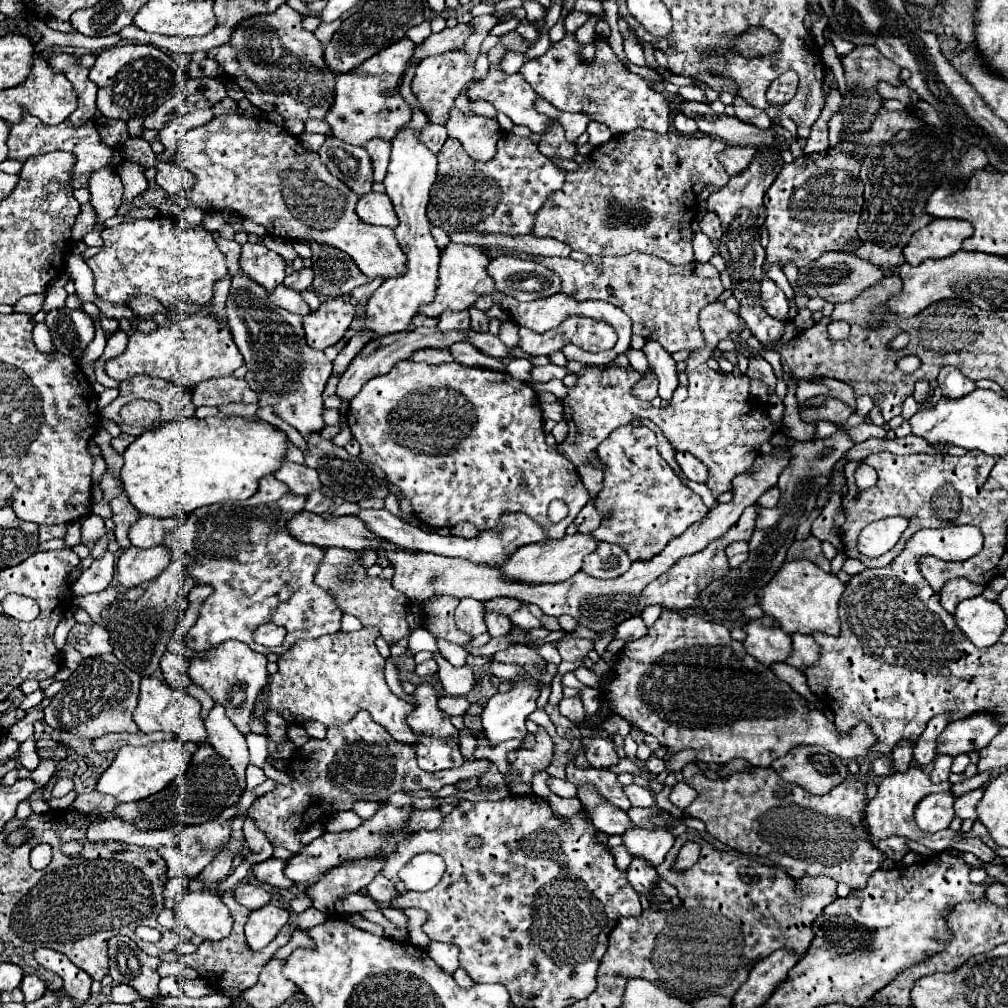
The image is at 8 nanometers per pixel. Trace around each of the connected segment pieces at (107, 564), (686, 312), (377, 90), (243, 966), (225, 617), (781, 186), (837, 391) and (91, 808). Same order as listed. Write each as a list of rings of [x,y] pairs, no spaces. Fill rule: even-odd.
[[[106,552],[100,560],[94,560],[94,564],[86,572],[82,572],[82,576],[72,586],[72,592],[76,596],[102,592],[112,584],[112,578],[114,578],[114,554]]]
[[[630,252],[628,256],[588,256],[584,262],[576,262],[572,258],[536,258],[546,268],[558,272],[562,278],[562,292],[570,294],[578,300],[604,300],[618,308],[622,308],[632,318],[632,332],[646,338],[646,340],[658,340],[666,352],[676,350],[696,350],[702,346],[702,332],[698,328],[698,314],[706,304],[712,304],[722,292],[724,286],[720,282],[720,272],[708,262],[692,262],[686,266],[674,266],[668,264],[662,258],[642,254],[642,252]]]
[[[402,38],[394,42],[390,48],[370,56],[366,62],[362,62],[354,70],[336,76],[334,108],[330,108],[326,116],[326,122],[330,124],[332,134],[336,138],[354,146],[362,146],[372,138],[392,140],[398,128],[410,122],[412,110],[398,92],[398,84],[402,80],[402,74],[406,70],[410,56],[412,56],[412,40]],[[388,92],[394,92],[394,94],[386,96]]]
[[[232,892],[222,894],[222,902],[230,908],[230,912],[232,912],[232,916],[234,916],[234,928],[232,928],[232,934],[230,934],[228,938],[218,940],[218,942],[204,940],[204,942],[196,948],[196,952],[192,952],[192,954],[184,954],[184,956],[180,956],[180,960],[184,960],[190,968],[194,968],[194,970],[198,972],[200,978],[206,978],[212,986],[216,984],[218,990],[232,990],[232,988],[246,990],[246,988],[252,988],[252,986],[258,982],[258,976],[260,976],[260,970],[264,968],[264,964],[272,958],[272,954],[274,954],[280,946],[284,946],[284,944],[290,942],[290,936],[292,936],[294,930],[298,930],[298,926],[288,922],[286,926],[280,928],[278,936],[276,936],[266,948],[254,952],[254,950],[250,950],[250,948],[246,946],[246,938],[244,938],[246,914],[248,914],[250,910],[244,908],[244,906],[240,906],[240,904],[234,900]]]
[[[270,474],[260,480],[258,492],[252,498],[230,502],[228,512],[224,512],[226,504],[200,508],[186,516],[176,530],[166,534],[170,554],[176,552],[194,558],[186,574],[194,578],[196,586],[206,584],[214,590],[202,602],[196,624],[184,636],[188,648],[206,652],[222,642],[238,640],[260,654],[274,652],[280,656],[302,638],[320,638],[340,630],[340,608],[328,590],[314,584],[324,548],[310,544],[276,546],[276,536],[288,530],[286,524],[294,514],[304,512],[304,504],[306,496],[292,494],[286,484]],[[266,622],[286,628],[286,640],[280,648],[264,648],[254,642],[254,630]]]
[[[826,148],[822,152],[810,154],[810,156],[802,156],[798,160],[794,160],[792,164],[784,164],[784,168],[780,170],[778,178],[774,180],[774,184],[768,188],[766,192],[766,230],[770,236],[770,242],[766,246],[766,264],[764,270],[768,272],[772,262],[780,262],[782,266],[788,262],[794,262],[798,268],[804,264],[810,264],[812,260],[820,258],[824,252],[830,250],[840,250],[840,252],[848,252],[850,248],[854,248],[854,244],[858,244],[858,220],[860,220],[860,208],[862,208],[862,180],[858,176],[860,172],[860,160],[856,160],[854,156],[850,156],[850,152],[840,150],[840,148]]]
[[[813,378],[810,382],[827,386],[831,397],[843,401],[854,410],[856,409],[854,390],[850,385],[830,378]]]
[[[94,790],[78,795],[71,807],[82,814],[96,816],[99,812],[102,812],[102,815],[111,812],[118,804],[119,801],[114,797]]]

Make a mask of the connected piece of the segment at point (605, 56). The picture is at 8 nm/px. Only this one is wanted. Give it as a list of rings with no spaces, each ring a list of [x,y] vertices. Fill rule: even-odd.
[[[566,32],[566,36],[552,44],[546,54],[528,60],[520,68],[520,74],[538,96],[546,98],[558,110],[588,114],[592,120],[606,124],[614,134],[632,132],[636,128],[666,134],[670,128],[668,98],[654,92],[640,76],[628,72],[604,38],[596,38],[594,44],[594,60],[584,60],[580,56],[580,44],[576,42],[576,36]]]

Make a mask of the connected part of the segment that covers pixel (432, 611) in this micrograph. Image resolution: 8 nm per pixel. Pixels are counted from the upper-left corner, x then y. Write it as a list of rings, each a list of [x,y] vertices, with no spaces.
[[[434,596],[424,604],[424,614],[422,614],[422,626],[434,636],[442,638],[448,642],[454,642],[458,646],[464,646],[466,642],[472,640],[466,632],[456,628],[454,622],[454,610],[460,600],[454,600],[452,596]]]

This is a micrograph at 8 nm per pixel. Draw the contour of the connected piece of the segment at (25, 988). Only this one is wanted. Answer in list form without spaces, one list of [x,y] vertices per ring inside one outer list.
[[[28,974],[28,976],[24,976],[24,980],[22,980],[22,984],[20,984],[20,990],[24,992],[24,1002],[34,1002],[34,1000],[38,1000],[44,992],[46,992],[46,984],[34,974]]]

